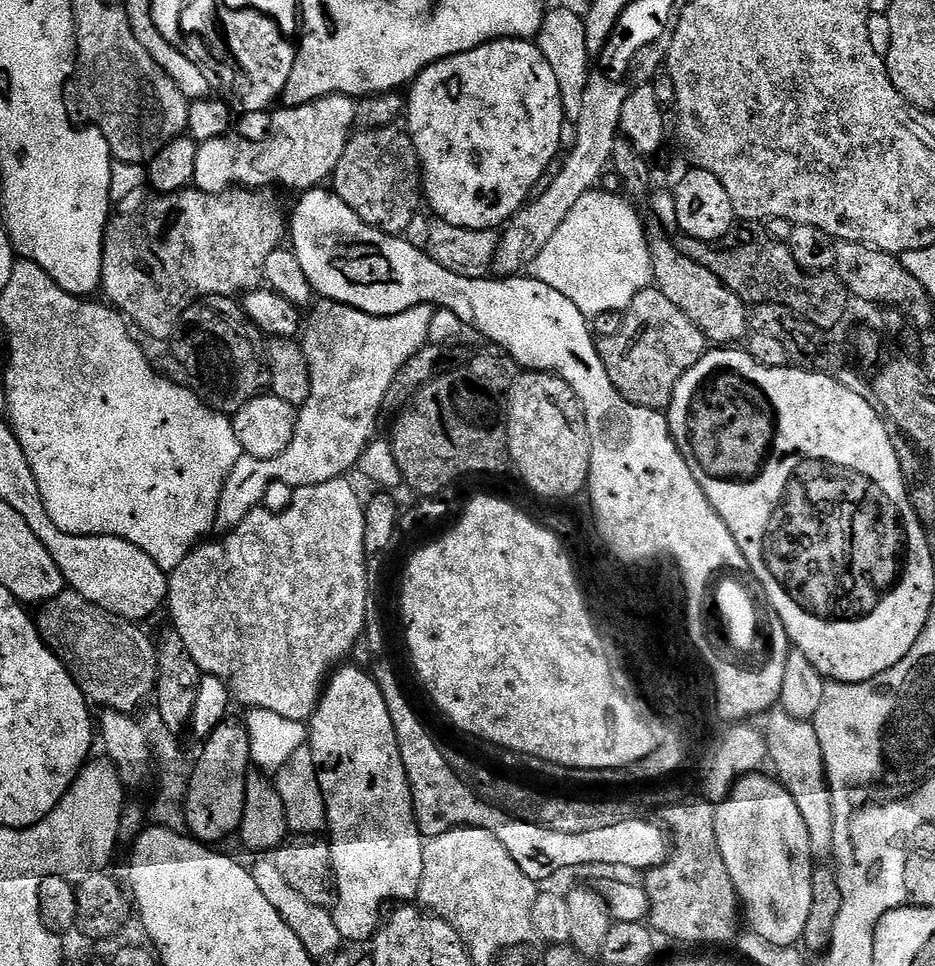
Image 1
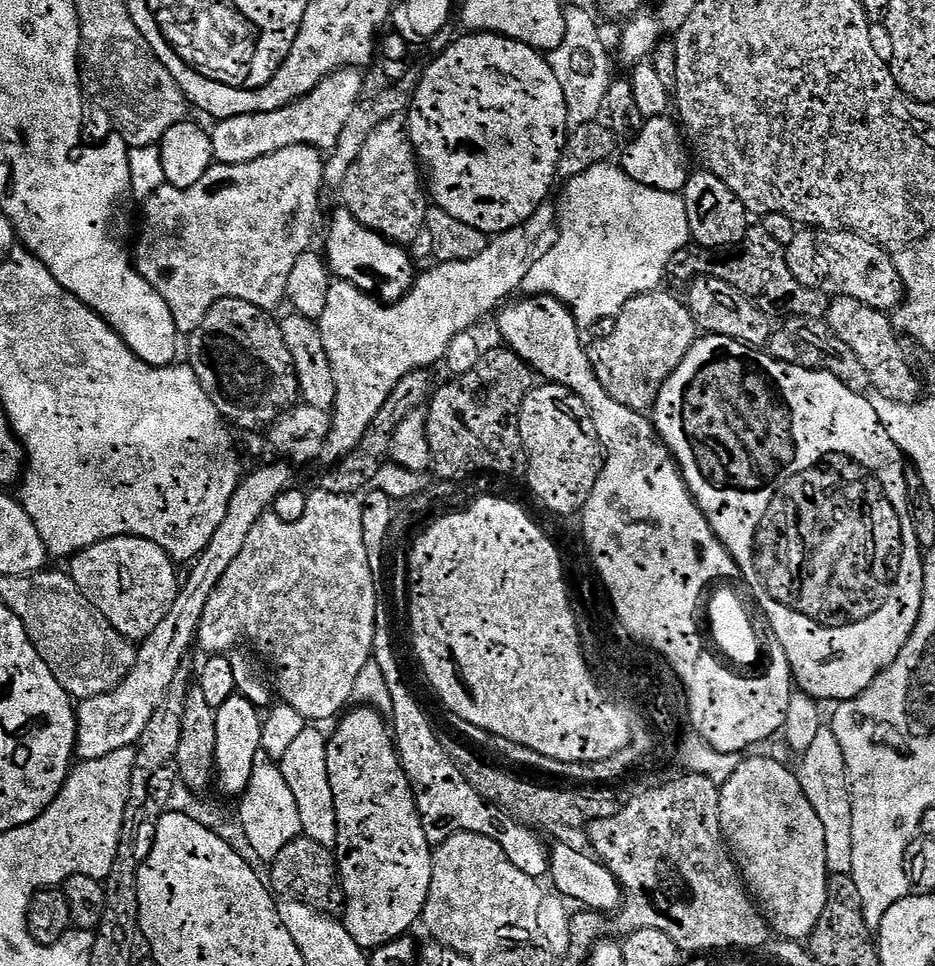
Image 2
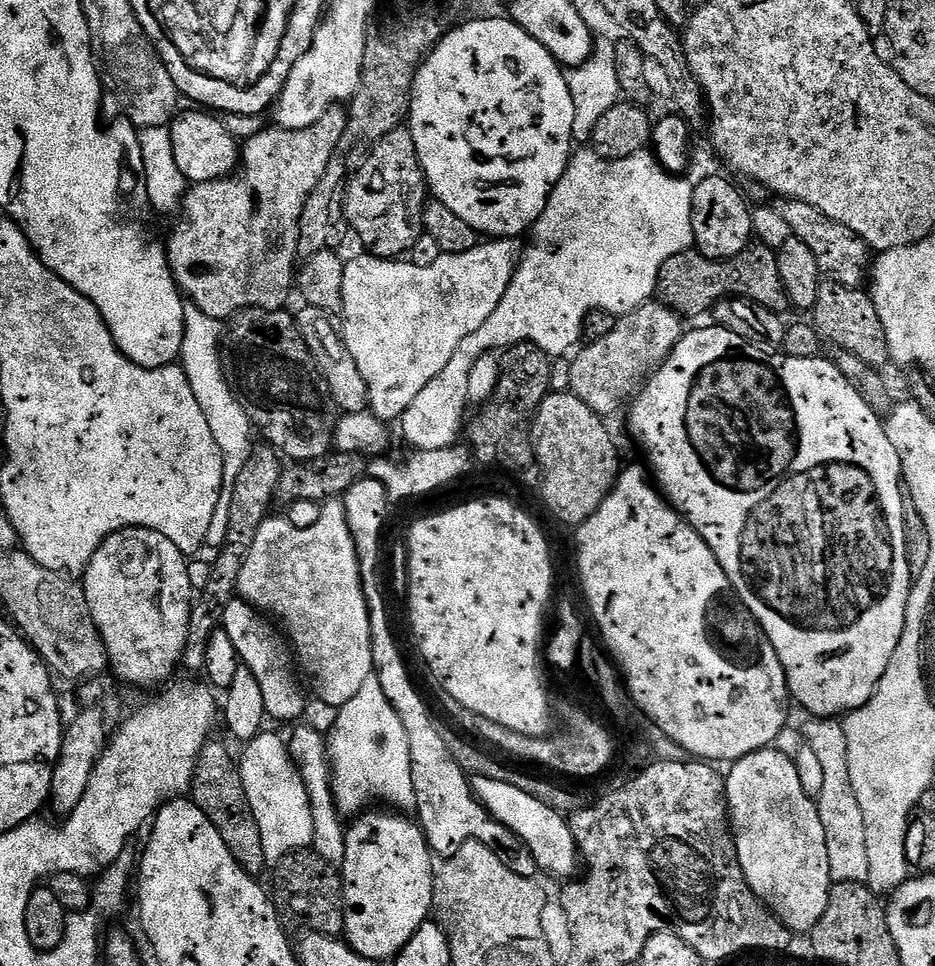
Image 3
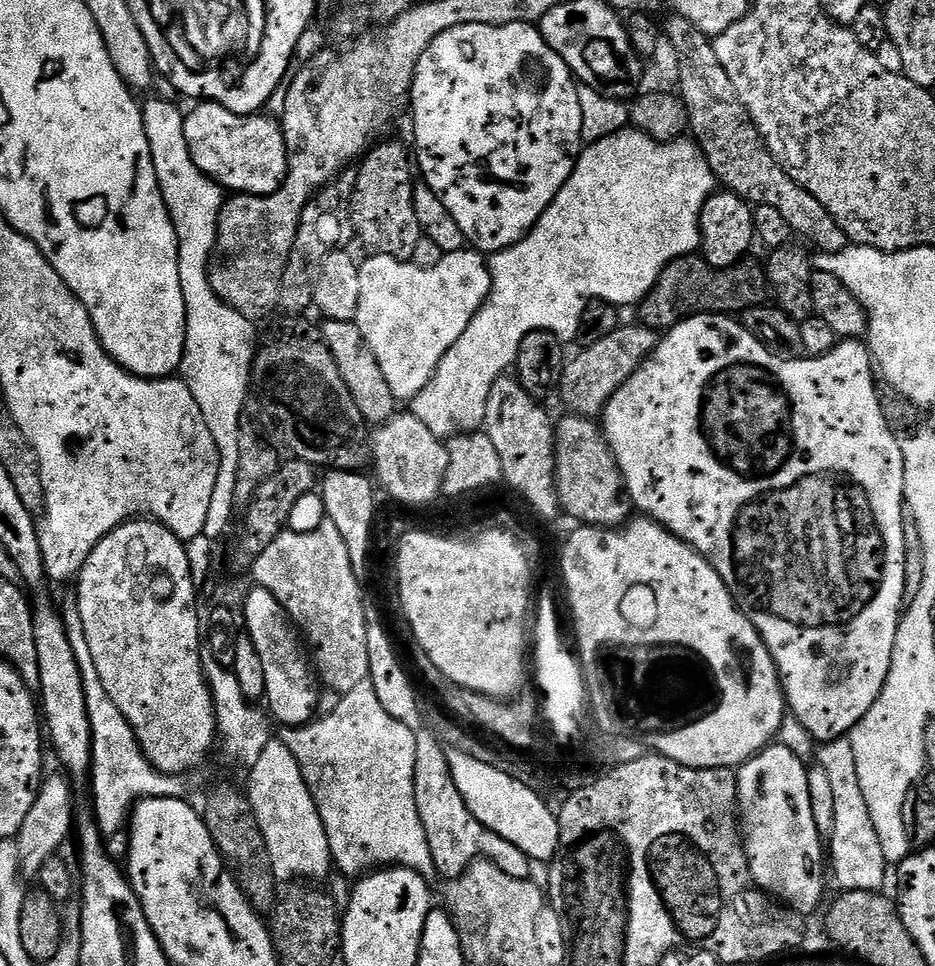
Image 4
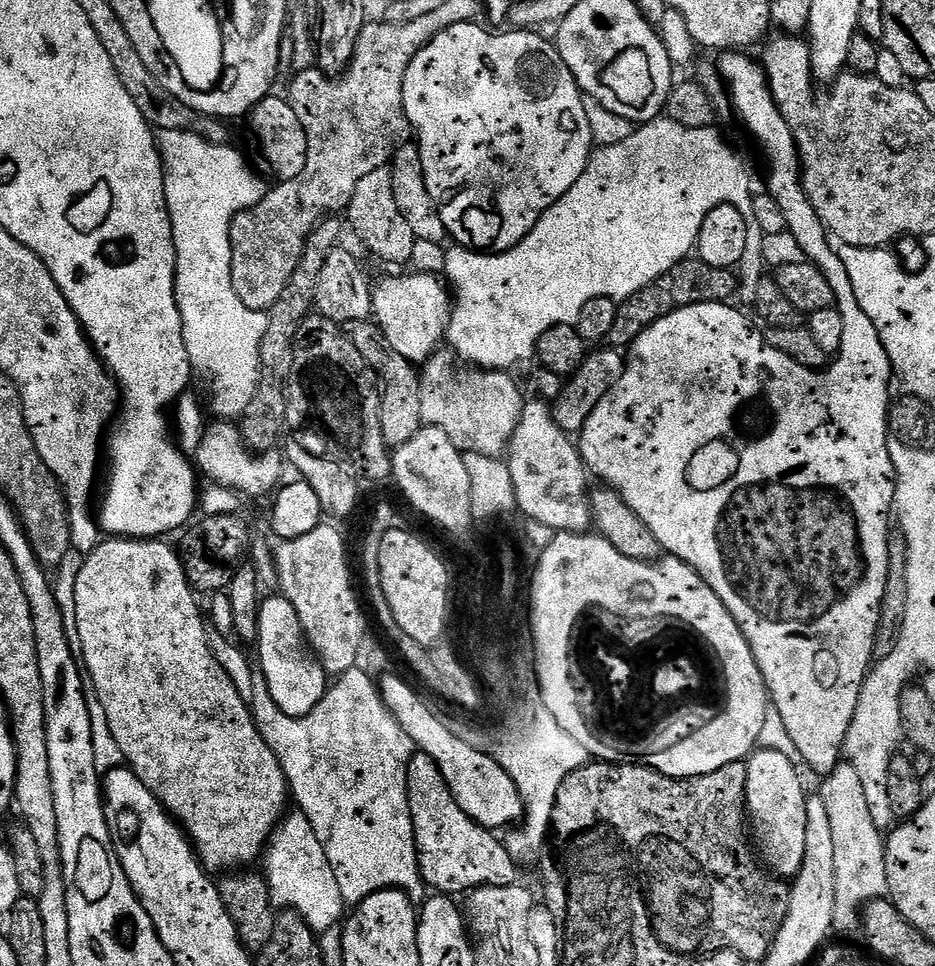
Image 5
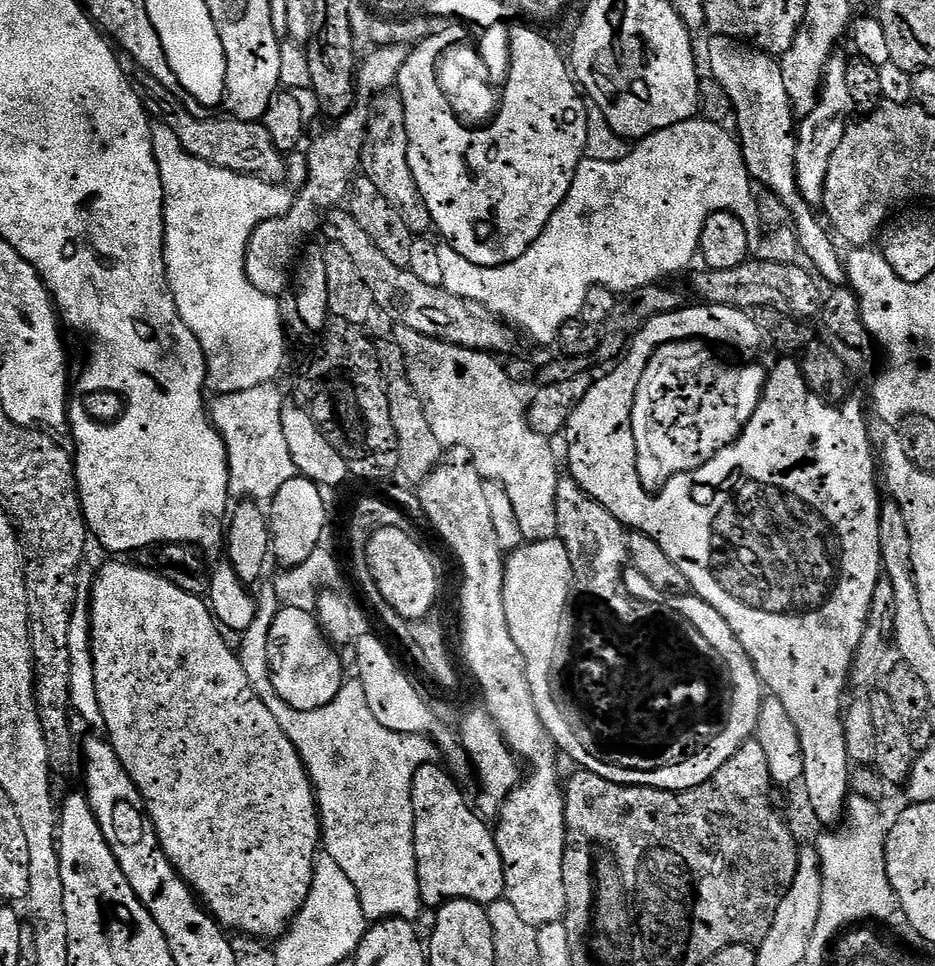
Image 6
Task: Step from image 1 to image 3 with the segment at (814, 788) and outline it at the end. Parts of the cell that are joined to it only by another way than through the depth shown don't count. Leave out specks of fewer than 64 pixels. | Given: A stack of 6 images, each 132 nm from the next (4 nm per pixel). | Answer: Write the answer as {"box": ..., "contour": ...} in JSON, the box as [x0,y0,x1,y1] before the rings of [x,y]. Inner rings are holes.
{"box":[802,718,870,884],"contour":[[[812,718],[807,722],[809,724],[802,728],[803,743],[810,750],[814,750],[815,756],[820,759],[822,765],[822,794],[815,797],[815,801],[818,814],[822,818],[822,830],[826,830],[826,854],[830,858],[830,874],[832,875],[833,881],[837,884],[841,884],[842,882],[854,882],[855,884],[865,883],[870,874],[870,857],[866,850],[866,822],[862,818],[862,806],[858,806],[858,798],[854,795],[854,785],[850,783],[850,761],[846,759],[846,730],[844,729],[843,723],[836,718]]]}

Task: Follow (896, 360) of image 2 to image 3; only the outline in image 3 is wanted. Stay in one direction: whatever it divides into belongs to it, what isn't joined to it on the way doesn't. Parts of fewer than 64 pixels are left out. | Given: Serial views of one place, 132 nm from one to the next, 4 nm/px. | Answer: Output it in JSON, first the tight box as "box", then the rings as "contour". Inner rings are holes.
{"box":[810,279,889,369],"contour":[[[825,279],[818,290],[818,302],[810,313],[811,319],[816,325],[816,331],[820,333],[825,341],[828,340],[841,352],[858,354],[862,362],[866,362],[871,368],[883,369],[883,364],[889,363],[888,343],[886,342],[886,330],[882,326],[882,318],[878,318],[878,310],[874,306],[871,295],[864,288],[851,288],[842,286],[838,282]]]}

